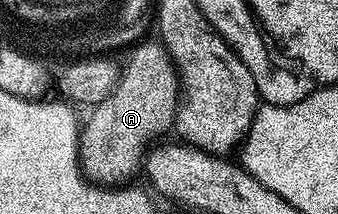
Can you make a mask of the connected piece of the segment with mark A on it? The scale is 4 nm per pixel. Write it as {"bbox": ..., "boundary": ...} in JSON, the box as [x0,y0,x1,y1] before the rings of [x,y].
{"bbox":[81,41,181,185],"boundary":[[[143,41],[134,48],[135,51],[127,59],[127,64],[122,64],[119,82],[115,84],[115,90],[105,101],[96,103],[90,108],[91,115],[81,127],[81,163],[86,172],[101,185],[117,185],[127,181],[135,170],[140,170],[148,150],[149,142],[156,140],[175,126],[175,117],[179,113],[181,102],[181,71],[176,60],[162,42],[147,43]]]}

